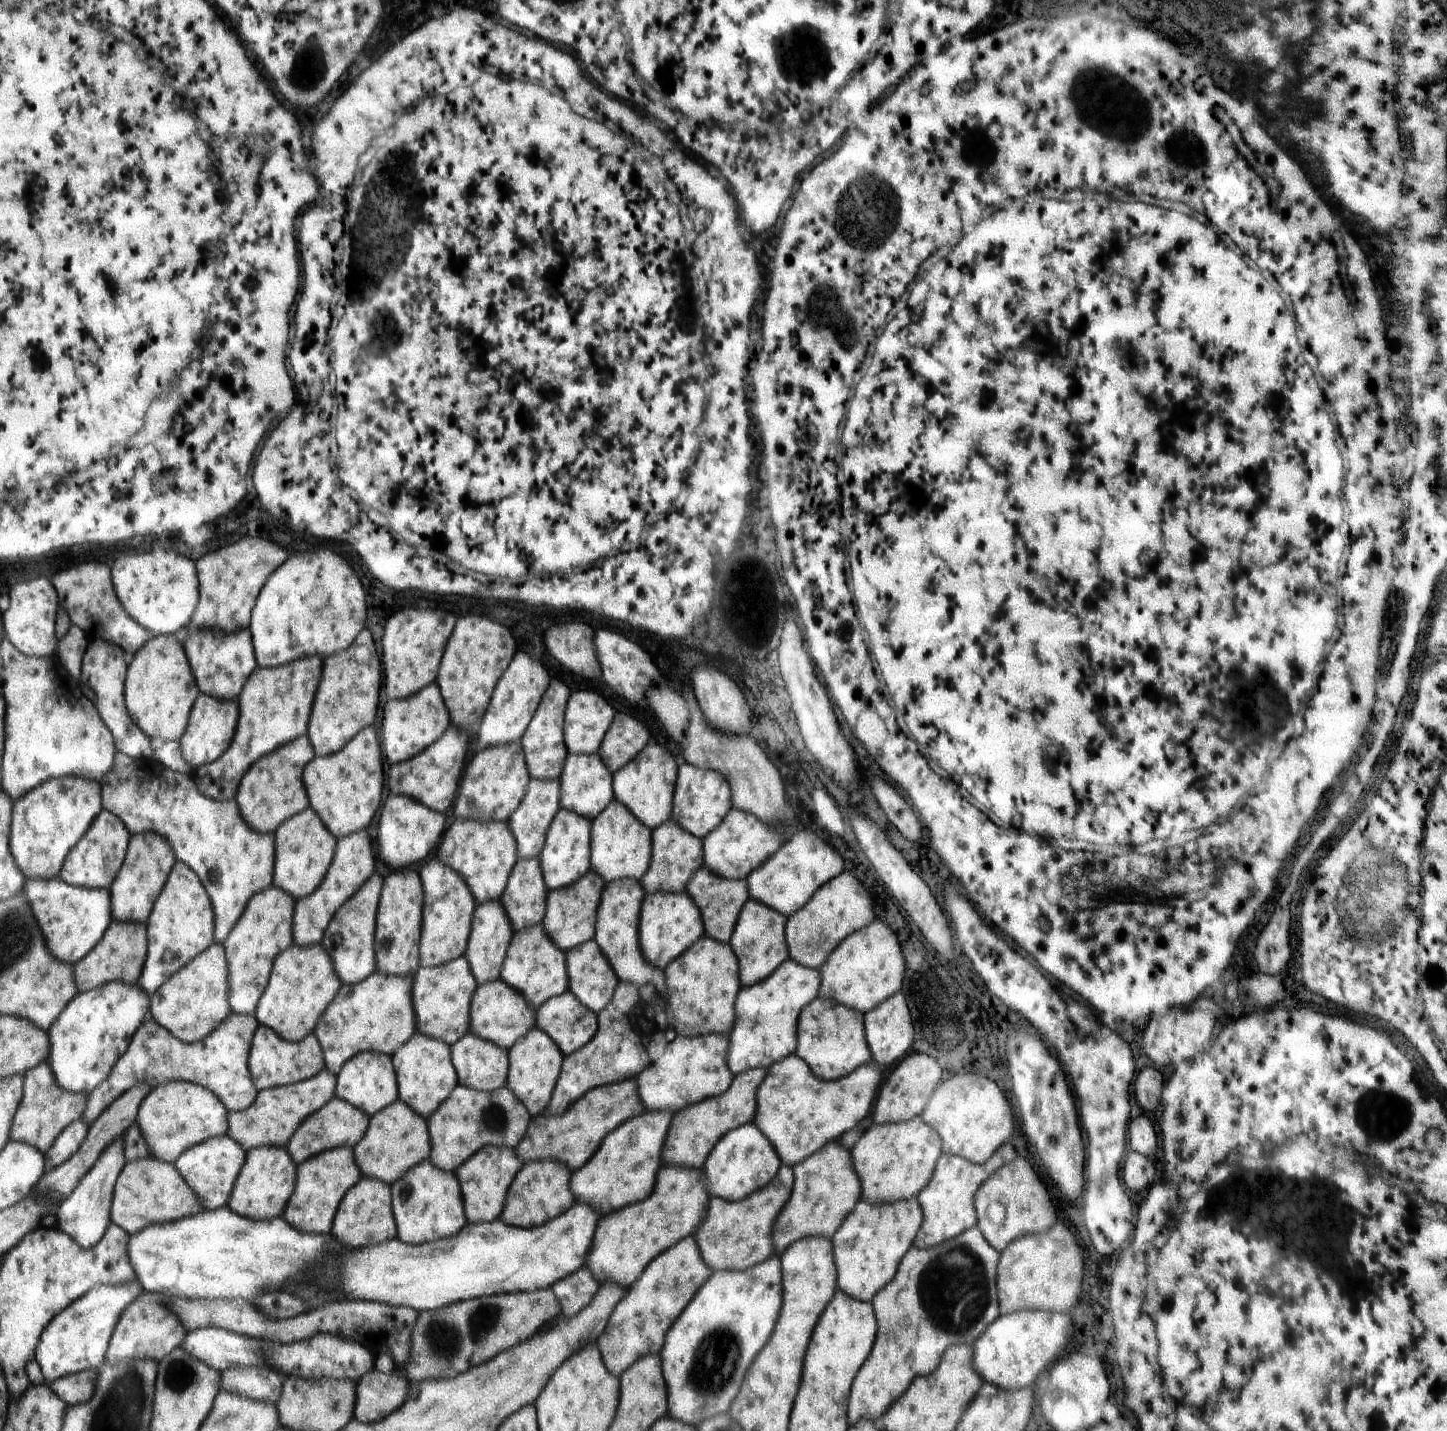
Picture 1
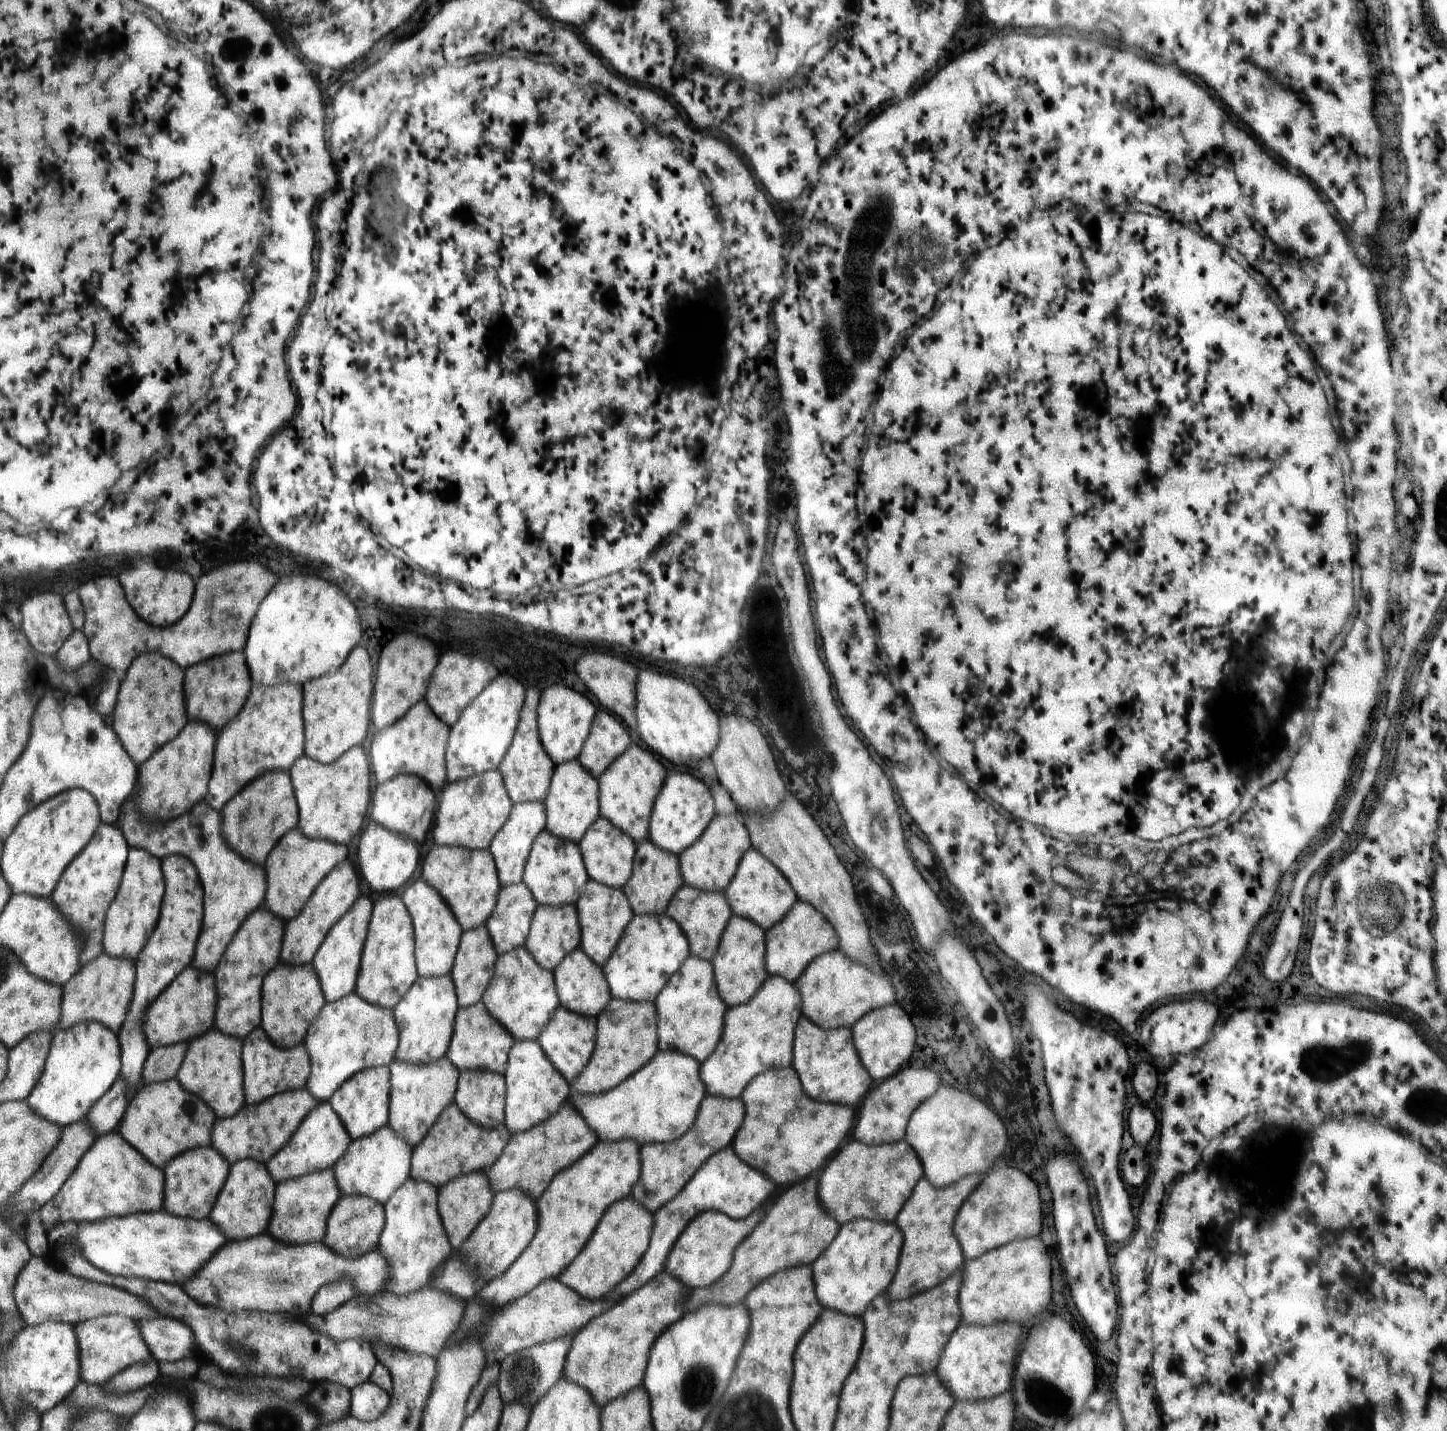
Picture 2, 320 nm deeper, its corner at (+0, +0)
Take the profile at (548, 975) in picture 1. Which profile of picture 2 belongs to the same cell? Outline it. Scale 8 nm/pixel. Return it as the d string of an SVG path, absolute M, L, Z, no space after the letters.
M516 947L496 962L496 971L482 1002L516 1040L536 1041L549 1024L561 1001L557 997L556 977L538 964L529 949Z

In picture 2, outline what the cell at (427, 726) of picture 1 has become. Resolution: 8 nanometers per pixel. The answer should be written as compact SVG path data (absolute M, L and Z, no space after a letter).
M422 699L414 706L414 712L406 720L394 723L386 732L380 732L372 740L370 760L377 784L386 783L398 775L412 775L430 784L437 798L448 786L448 765L445 763L448 750L449 734L452 728L442 721Z

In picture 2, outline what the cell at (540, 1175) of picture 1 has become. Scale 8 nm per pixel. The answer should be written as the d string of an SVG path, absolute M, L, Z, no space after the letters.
M522 1191L496 1193L492 1210L482 1219L480 1226L464 1242L459 1254L472 1268L478 1268L484 1280L496 1279L505 1274L525 1252L537 1232L537 1207Z

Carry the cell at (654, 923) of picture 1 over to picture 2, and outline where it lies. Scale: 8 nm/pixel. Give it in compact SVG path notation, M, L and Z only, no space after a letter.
M634 915L634 924L626 929L614 960L604 963L610 996L613 999L636 1002L655 1001L666 983L676 974L682 963L690 957L689 941L677 921L668 915Z

